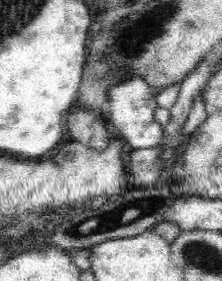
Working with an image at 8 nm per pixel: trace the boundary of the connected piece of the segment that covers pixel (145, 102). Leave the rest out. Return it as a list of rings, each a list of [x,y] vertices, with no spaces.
[[[127,72],[123,80],[109,88],[109,107],[111,122],[115,125],[117,134],[123,138],[129,151],[153,148],[162,139],[163,127],[155,119],[155,110],[159,108],[152,86],[138,73]]]

